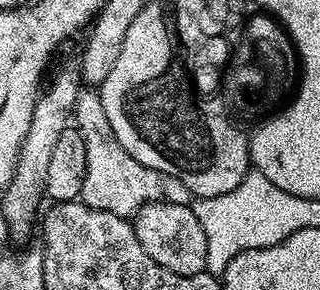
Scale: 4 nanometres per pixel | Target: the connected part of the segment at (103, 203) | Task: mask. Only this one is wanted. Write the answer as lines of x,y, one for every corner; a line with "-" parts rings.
82,90
72,114
75,116
76,130
81,132
87,149
87,173
83,177
80,202
86,203
91,209
132,217
140,207
156,203
162,198
161,172
135,161
135,157
131,157
131,153
119,145
111,129
111,121
107,121
107,113
103,113
103,101
96,90

